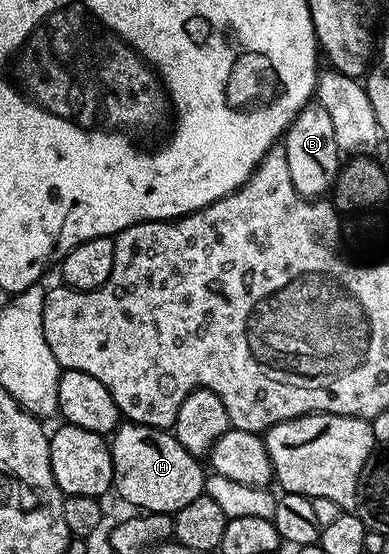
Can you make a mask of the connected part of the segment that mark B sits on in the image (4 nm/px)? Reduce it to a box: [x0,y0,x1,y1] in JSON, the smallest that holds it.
[283,103,343,199]

